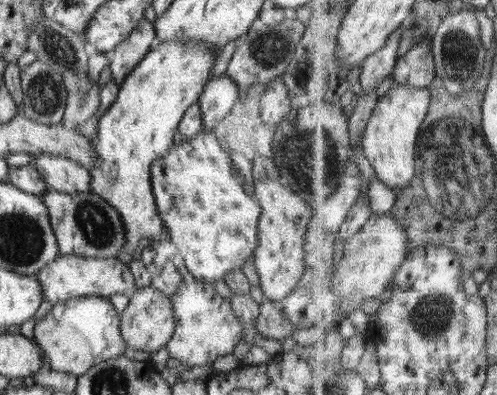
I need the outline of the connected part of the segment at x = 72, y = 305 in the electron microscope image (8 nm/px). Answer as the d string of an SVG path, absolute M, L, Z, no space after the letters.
M72 298L54 305L48 315L35 325L35 341L50 359L52 370L70 372L77 377L96 359L122 356L127 343L121 336L121 314L116 313L109 298Z

